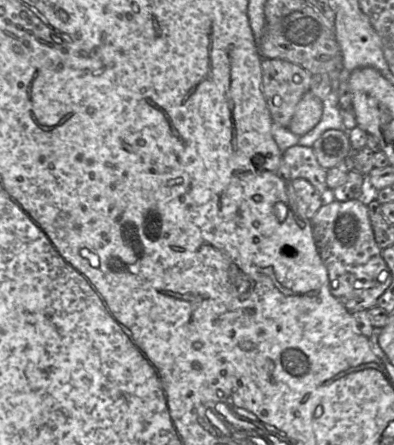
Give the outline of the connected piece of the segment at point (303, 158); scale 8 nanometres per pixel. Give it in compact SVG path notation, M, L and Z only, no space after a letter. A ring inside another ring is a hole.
M294 145L283 153L291 179L303 178L308 180L322 198L329 198L331 190L327 187L327 173L315 156L312 147Z

